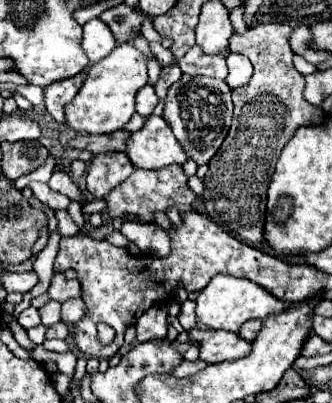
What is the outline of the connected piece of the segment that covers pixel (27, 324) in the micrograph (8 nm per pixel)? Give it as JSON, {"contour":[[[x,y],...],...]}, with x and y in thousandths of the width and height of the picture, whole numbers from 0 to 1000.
{"contour":[[[108,762],[72,767],[72,772],[54,782],[54,801],[60,801],[72,816],[90,816],[90,811],[120,806],[120,777],[114,777],[114,767],[108,767]]]}

